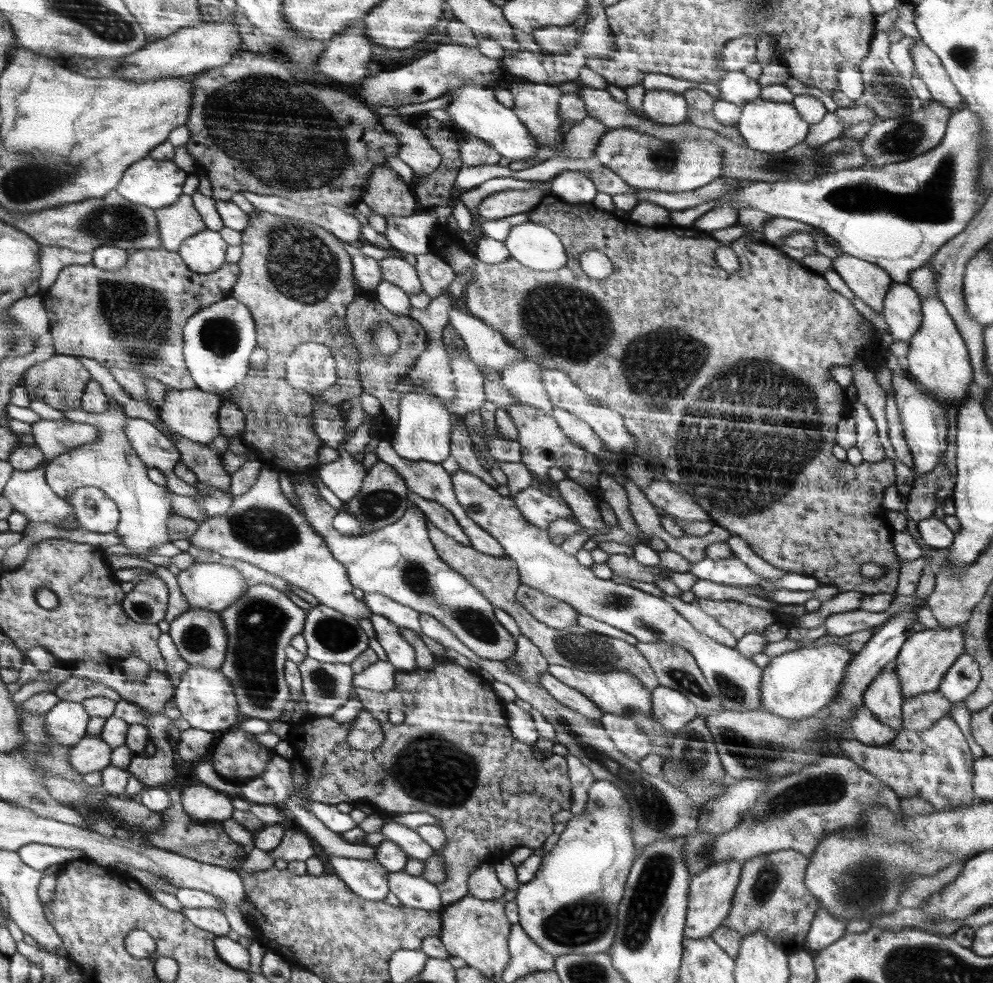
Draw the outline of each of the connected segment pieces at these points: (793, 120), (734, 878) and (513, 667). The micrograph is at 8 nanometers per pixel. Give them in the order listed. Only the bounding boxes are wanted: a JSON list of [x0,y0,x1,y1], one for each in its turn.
[[736,99,811,153],[685,859,742,939],[506,634,548,685]]

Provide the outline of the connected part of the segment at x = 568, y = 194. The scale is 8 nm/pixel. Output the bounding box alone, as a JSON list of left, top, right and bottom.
[550,172,599,203]

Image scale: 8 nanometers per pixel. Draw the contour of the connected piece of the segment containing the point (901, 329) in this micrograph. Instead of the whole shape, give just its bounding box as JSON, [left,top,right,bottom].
[883,283,923,340]

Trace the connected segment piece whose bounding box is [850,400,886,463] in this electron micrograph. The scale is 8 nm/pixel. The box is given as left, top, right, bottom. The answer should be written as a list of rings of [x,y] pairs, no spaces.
[[[859,400],[853,401],[850,415],[857,425],[855,446],[859,448],[863,460],[869,463],[876,463],[886,459],[882,443],[878,438],[878,431],[876,431],[876,423],[872,420],[863,402]]]

